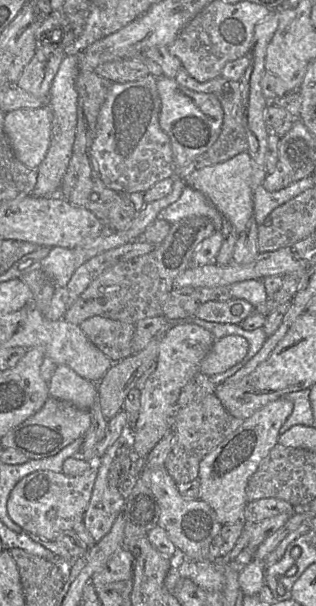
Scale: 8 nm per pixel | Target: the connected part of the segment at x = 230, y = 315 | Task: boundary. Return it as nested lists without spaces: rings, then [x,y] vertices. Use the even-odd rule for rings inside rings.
[[[243,299],[208,301],[198,307],[194,317],[208,322],[240,324],[253,311],[252,304]]]

